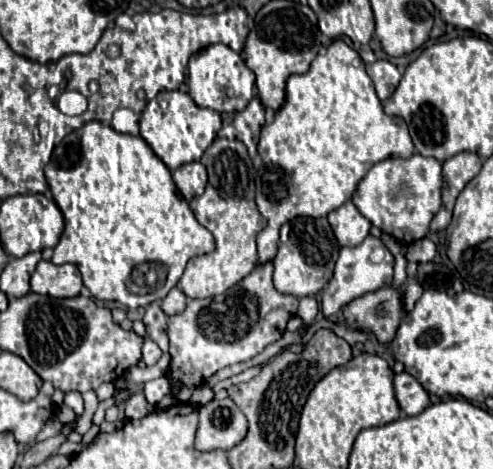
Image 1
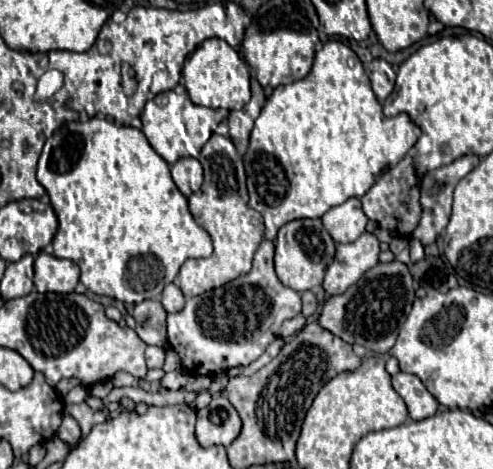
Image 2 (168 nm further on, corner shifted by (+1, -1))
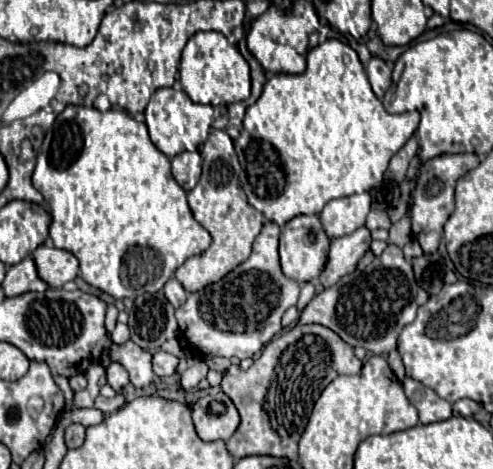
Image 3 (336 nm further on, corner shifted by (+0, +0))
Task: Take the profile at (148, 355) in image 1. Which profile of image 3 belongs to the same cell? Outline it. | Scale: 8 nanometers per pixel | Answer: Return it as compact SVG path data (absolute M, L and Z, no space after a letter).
M158 350L152 356L152 366L154 366L154 374L156 376L170 376L170 374L174 374L176 372L176 364L178 364L178 358L168 354L168 352Z

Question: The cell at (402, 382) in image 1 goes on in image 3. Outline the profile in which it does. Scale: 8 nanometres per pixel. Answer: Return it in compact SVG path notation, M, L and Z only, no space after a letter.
M406 376L402 380L402 388L406 392L406 398L416 406L422 424L446 420L452 416L452 406L442 400L434 390L426 388L422 382Z

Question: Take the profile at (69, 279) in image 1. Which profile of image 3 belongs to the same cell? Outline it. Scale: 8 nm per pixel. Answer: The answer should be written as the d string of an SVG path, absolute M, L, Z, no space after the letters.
M42 244L32 258L36 262L38 276L52 288L60 288L78 276L78 260L66 250L48 248Z

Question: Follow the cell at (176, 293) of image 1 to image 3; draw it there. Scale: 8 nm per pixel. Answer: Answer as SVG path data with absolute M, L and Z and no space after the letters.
M170 278L166 284L164 284L164 296L166 296L166 300L174 306L174 308L178 308L178 306L182 306L184 302L186 302L186 290L182 288L182 284L176 280L176 278Z

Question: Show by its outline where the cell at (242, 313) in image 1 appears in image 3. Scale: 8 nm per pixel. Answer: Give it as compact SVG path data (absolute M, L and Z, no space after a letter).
M264 224L246 262L242 262L228 276L216 284L210 284L202 292L188 294L186 304L176 310L180 332L200 358L252 358L282 330L280 318L290 306L296 306L300 286L296 280L286 278L280 270L278 236L280 230L276 224Z

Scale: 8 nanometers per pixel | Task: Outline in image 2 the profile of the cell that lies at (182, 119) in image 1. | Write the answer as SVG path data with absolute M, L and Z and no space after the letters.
M163 91L155 99L151 99L143 113L143 133L149 139L151 147L171 165L181 157L199 157L199 151L209 141L213 129L217 127L215 111L207 107L195 105L187 93L177 91Z

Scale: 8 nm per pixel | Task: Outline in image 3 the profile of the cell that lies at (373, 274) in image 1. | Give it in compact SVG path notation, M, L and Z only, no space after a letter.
M358 228L350 236L334 238L328 252L328 262L320 274L320 284L324 288L334 286L342 276L356 272L360 258L370 250L370 230Z

